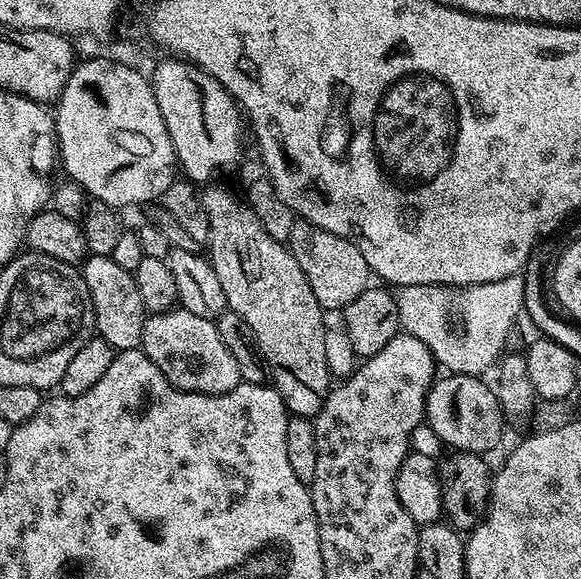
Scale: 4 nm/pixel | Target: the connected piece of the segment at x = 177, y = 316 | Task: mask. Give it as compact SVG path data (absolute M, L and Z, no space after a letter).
M182 306L170 311L157 311L146 316L140 337L141 349L165 373L165 377L178 391L191 391L195 395L229 393L241 382L237 361L225 349L217 333L214 319L191 313Z

